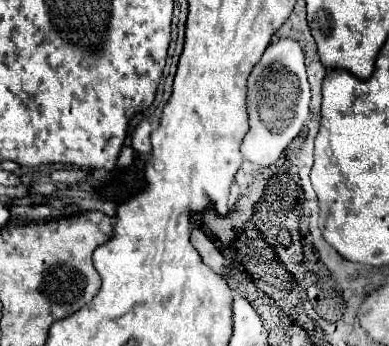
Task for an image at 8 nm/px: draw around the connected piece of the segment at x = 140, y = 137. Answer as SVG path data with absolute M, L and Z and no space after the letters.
M145 117L133 131L131 135L131 145L139 156L147 156L151 152L151 141L149 141L149 135L152 131L159 127L159 119L156 117Z

